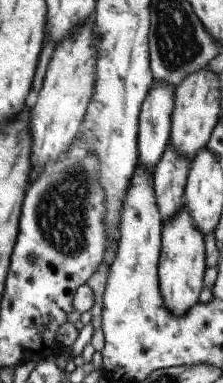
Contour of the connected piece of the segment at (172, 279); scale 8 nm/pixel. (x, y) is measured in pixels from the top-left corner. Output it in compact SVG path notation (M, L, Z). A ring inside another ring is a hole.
M182 206L172 219L161 226L161 247L157 264L159 291L165 307L177 317L185 315L198 300L203 287L205 271L205 246L203 234L197 230L186 206Z

